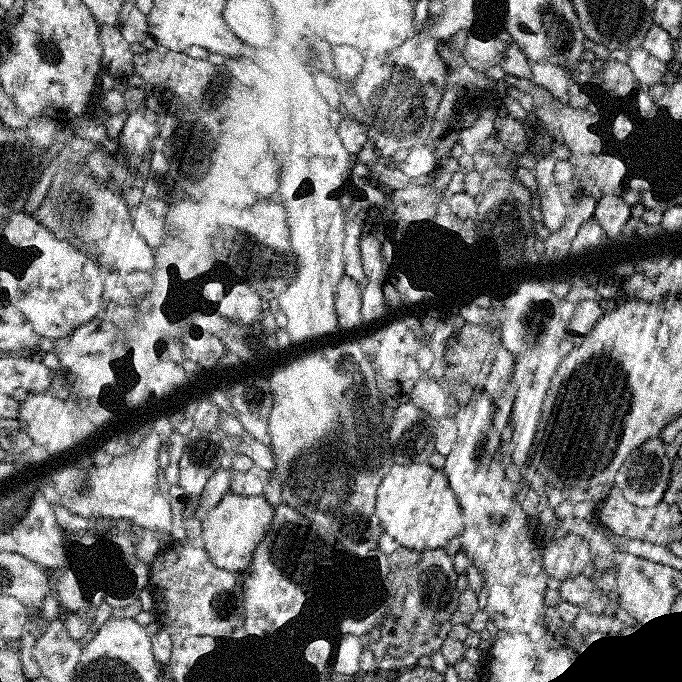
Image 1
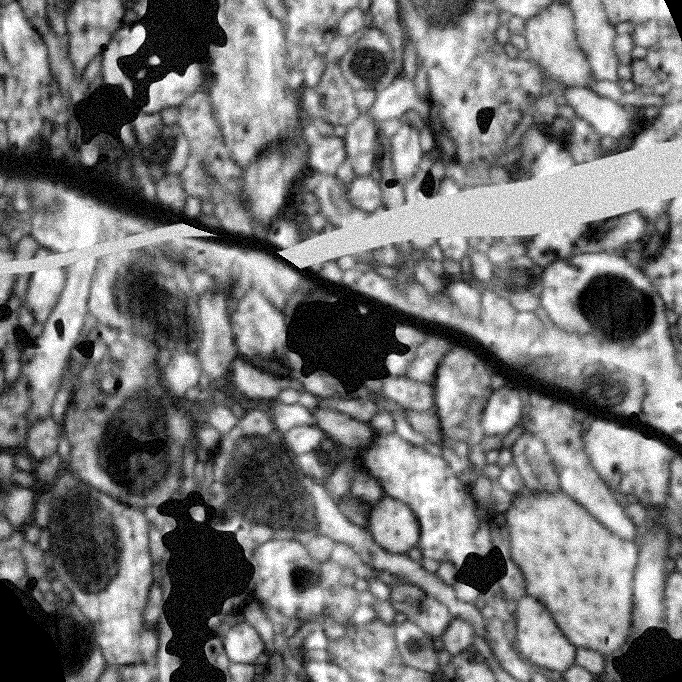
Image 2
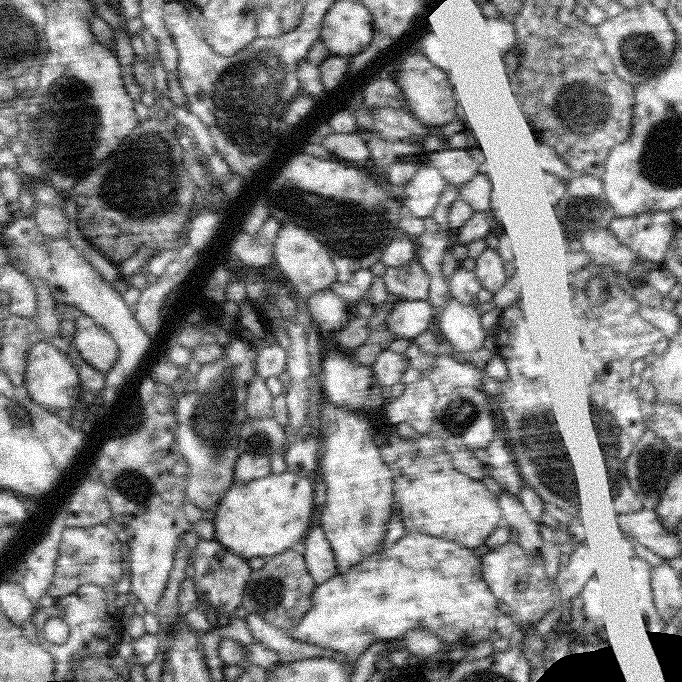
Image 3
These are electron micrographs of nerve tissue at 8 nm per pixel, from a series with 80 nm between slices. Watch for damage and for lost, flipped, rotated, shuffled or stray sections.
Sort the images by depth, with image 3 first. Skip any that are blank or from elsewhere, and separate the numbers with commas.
3, 2, 1

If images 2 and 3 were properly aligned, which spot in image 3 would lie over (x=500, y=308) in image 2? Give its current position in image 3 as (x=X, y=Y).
(x=556, y=186)

